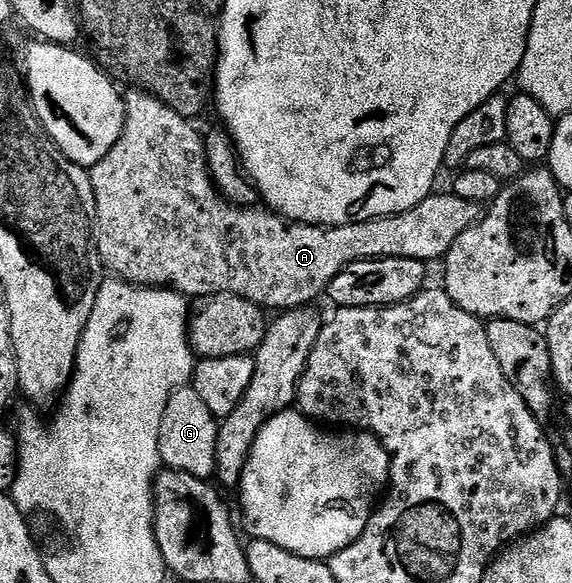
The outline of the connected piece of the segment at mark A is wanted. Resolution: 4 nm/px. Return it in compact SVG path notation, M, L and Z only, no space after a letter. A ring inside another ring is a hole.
M144 91L126 92L124 99L125 127L123 135L119 137L115 143L115 147L111 147L111 151L107 155L103 155L103 159L99 159L99 163L92 165L89 169L89 178L91 179L91 187L95 191L95 211L97 212L95 236L97 239L97 250L101 256L101 264L108 272L109 269L113 272L110 274L114 278L129 281L132 285L143 285L146 289L168 287L190 299L206 297L207 295L219 295L220 293L234 293L251 303L261 306L266 311L299 309L312 306L314 304L313 300L320 293L322 296L328 290L330 283L335 277L346 269L347 266L356 261L394 257L395 259L419 259L426 263L432 263L432 261L440 262L451 251L455 239L459 239L459 235L463 235L463 231L467 231L473 225L477 224L483 216L482 206L475 203L467 203L467 199L459 199L452 191L445 191L445 193L440 193L440 191L434 192L427 199L423 199L423 203L419 203L407 211L396 213L390 217L376 217L370 221L355 223L354 225L331 225L328 227L324 225L308 225L307 223L299 223L298 221L288 221L286 217L282 217L280 213L275 213L268 207L232 205L223 194L217 192L217 188L211 179L209 168L207 167L205 138L200 132L197 134L197 129L193 126L196 124L190 118L171 111L171 107L164 105L159 98L152 97L151 94Z

